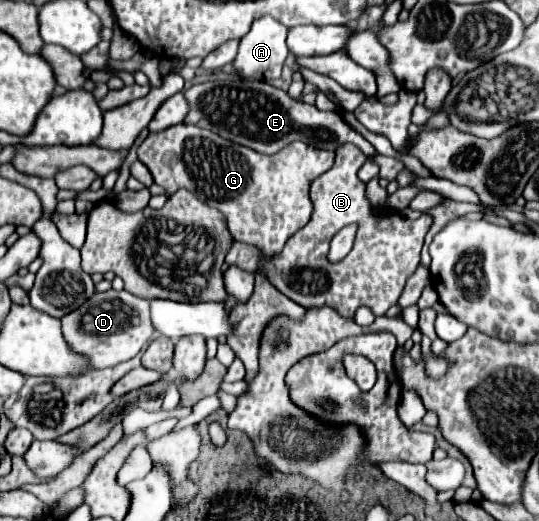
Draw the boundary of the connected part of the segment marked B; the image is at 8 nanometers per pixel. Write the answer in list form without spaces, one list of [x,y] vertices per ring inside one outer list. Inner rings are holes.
[[[341,144],[335,152],[337,152],[337,158],[335,158],[333,168],[311,182],[311,190],[309,190],[309,198],[313,202],[311,220],[297,234],[293,234],[287,240],[281,254],[277,254],[273,260],[267,262],[267,278],[287,298],[291,298],[293,302],[297,302],[305,308],[329,306],[335,312],[339,312],[343,318],[353,318],[357,308],[367,306],[375,316],[383,316],[391,306],[397,304],[407,278],[419,266],[419,260],[421,260],[419,254],[421,254],[423,238],[433,224],[433,216],[423,214],[417,220],[407,220],[401,214],[385,210],[385,208],[373,210],[365,198],[365,184],[357,178],[357,172],[365,164],[367,156],[353,144]],[[347,224],[359,224],[357,236],[355,236],[355,246],[353,246],[351,254],[345,256],[345,260],[341,260],[339,264],[329,264],[327,262],[329,242]]]

